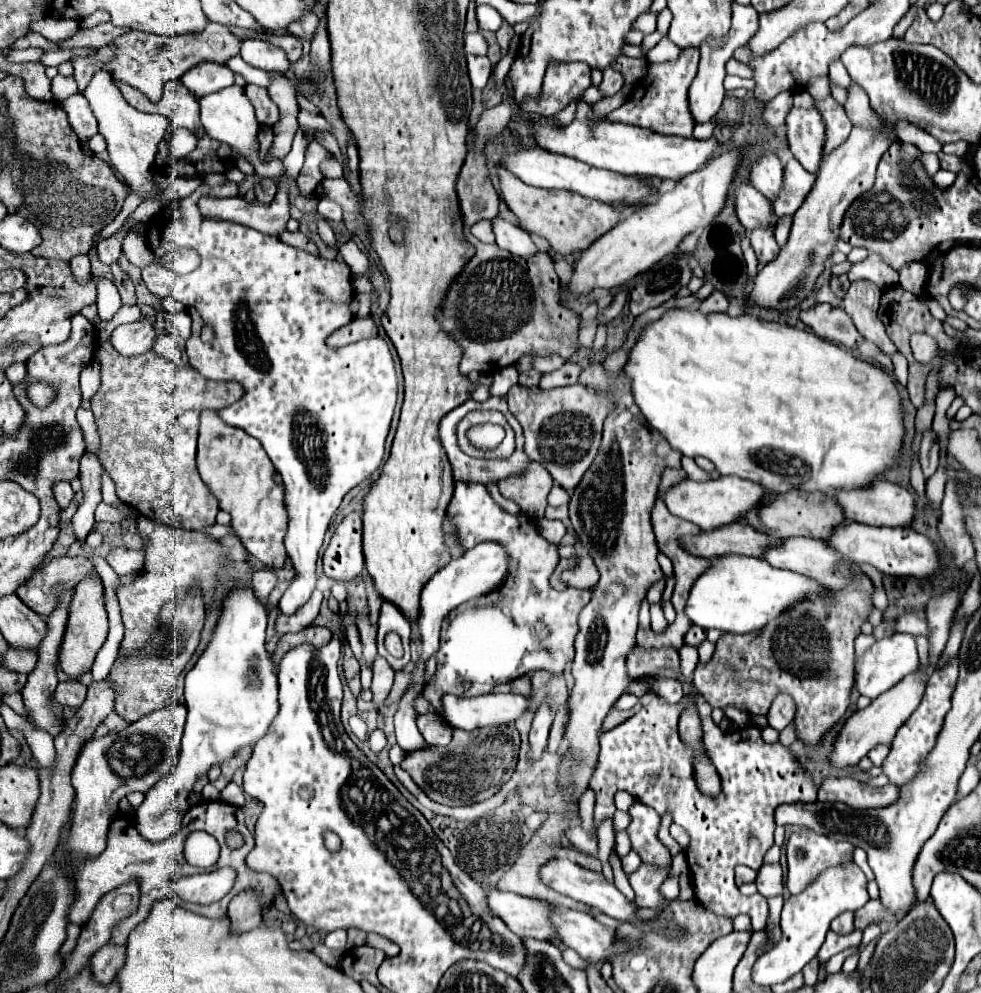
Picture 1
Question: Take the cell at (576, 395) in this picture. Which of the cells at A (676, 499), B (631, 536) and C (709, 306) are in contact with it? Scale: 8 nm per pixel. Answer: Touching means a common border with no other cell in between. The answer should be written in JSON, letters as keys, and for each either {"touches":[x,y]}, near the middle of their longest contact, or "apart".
{"A":"apart","B":{"touches":[597,453]},"C":"apart"}

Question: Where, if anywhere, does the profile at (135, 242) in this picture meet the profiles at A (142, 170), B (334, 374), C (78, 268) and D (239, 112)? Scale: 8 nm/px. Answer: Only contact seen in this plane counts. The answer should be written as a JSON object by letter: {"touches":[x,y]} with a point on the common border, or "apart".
{"A":"apart","B":{"touches":[148,264]},"C":"apart","D":"apart"}

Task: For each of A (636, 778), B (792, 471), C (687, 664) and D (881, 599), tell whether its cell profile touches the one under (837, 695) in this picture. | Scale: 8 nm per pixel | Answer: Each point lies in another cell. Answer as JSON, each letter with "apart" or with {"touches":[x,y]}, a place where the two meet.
{"A":{"touches":[704,700]},"B":"apart","C":{"touches":[692,677]},"D":{"touches":[870,596]}}

